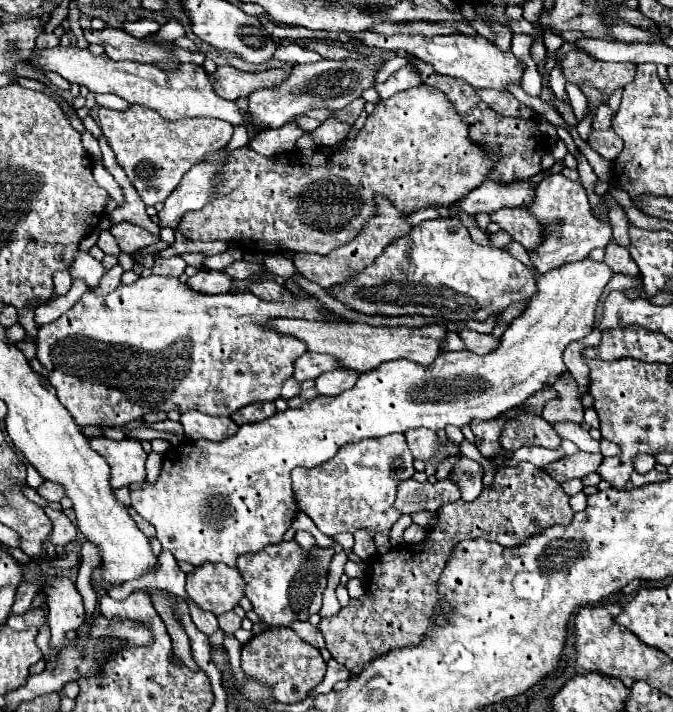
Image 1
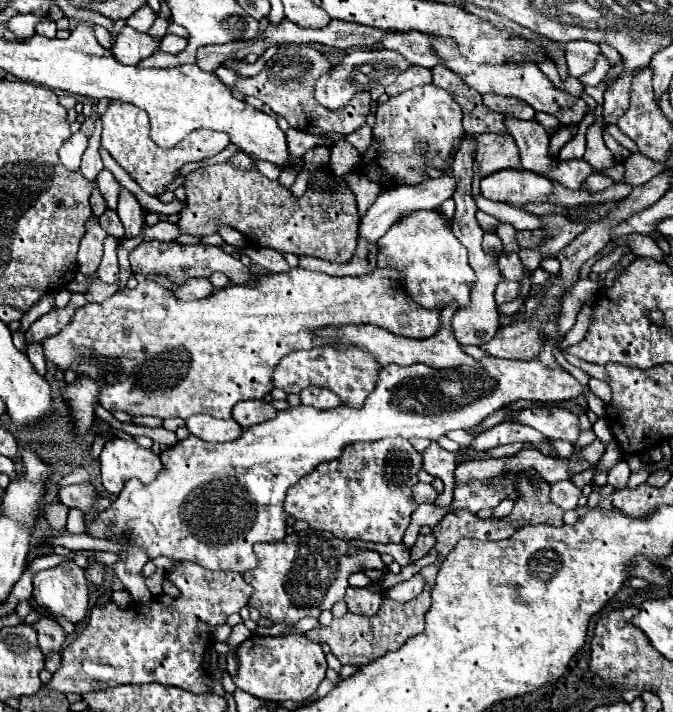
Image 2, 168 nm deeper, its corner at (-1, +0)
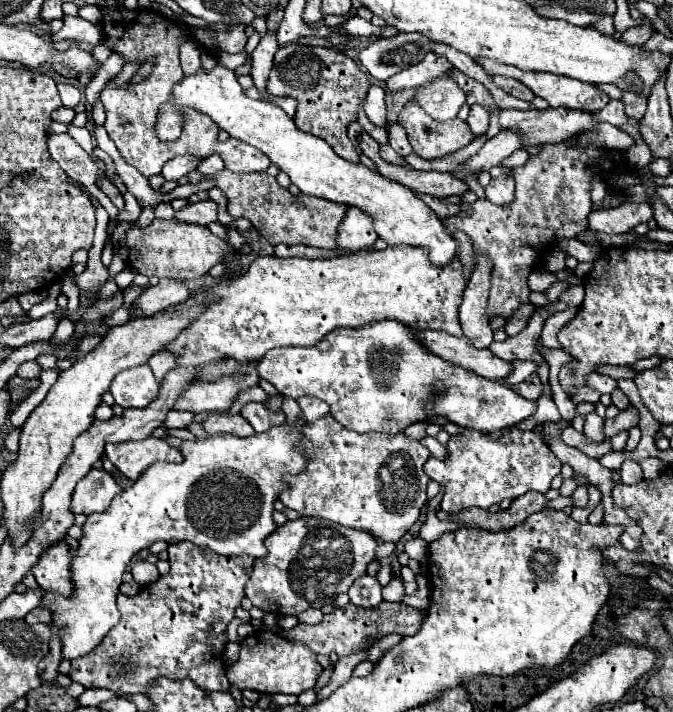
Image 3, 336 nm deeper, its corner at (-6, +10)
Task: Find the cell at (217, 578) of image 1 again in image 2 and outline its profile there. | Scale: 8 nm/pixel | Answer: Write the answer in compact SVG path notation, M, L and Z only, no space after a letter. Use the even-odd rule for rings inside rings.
M176 562L168 573L168 578L176 588L180 588L178 598L170 598L170 596L164 598L162 594L152 598L148 604L140 604L140 606L134 604L128 608L120 608L114 602L106 602L102 606L96 604L90 612L90 620L84 632L62 650L62 666L46 686L64 694L74 692L80 696L110 686L144 684L144 682L176 686L194 694L212 692L212 688L206 684L208 670L204 666L204 654L212 646L212 632L216 626L224 624L230 614L240 612L240 608L248 604L252 588L238 572L222 572L222 570L210 572L194 562Z

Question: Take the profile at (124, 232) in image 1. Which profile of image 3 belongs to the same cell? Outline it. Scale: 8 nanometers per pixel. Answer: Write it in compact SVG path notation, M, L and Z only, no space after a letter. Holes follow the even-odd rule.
M211 200L189 204L183 210L175 212L175 220L199 224L199 226L207 226L209 222L215 222L217 220L217 204L211 202Z

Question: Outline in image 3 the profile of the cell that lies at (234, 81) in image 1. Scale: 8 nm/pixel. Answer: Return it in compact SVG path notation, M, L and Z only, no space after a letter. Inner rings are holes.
M299 42L289 44L289 56L281 56L281 66L275 64L267 80L269 94L297 98L299 106L293 116L297 128L323 138L341 158L351 164L359 164L359 154L347 138L347 126L357 120L359 106L367 96L369 86L367 74L343 52L323 46L303 46Z

